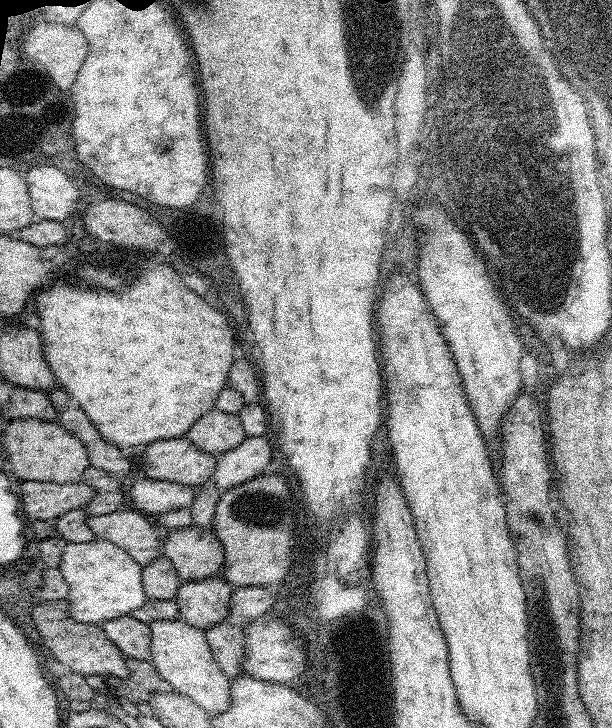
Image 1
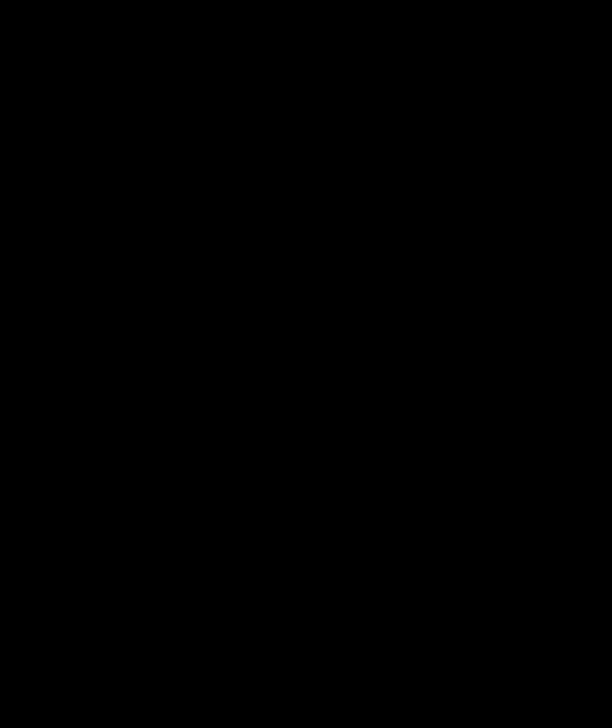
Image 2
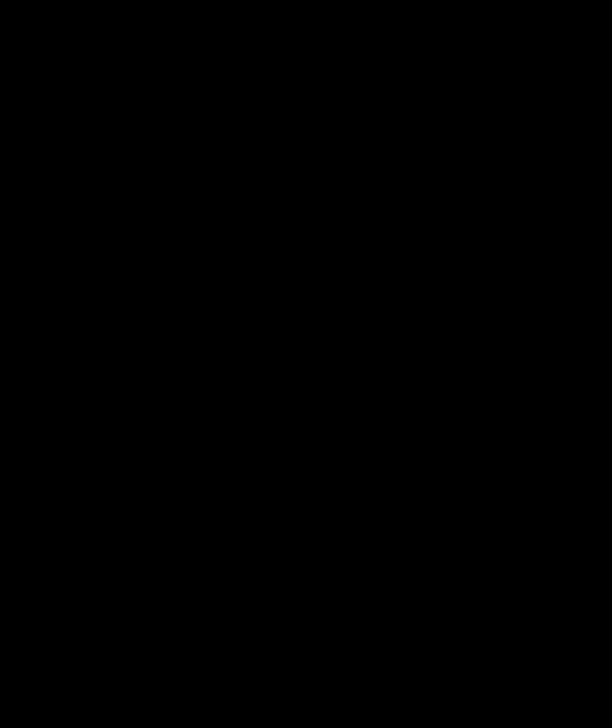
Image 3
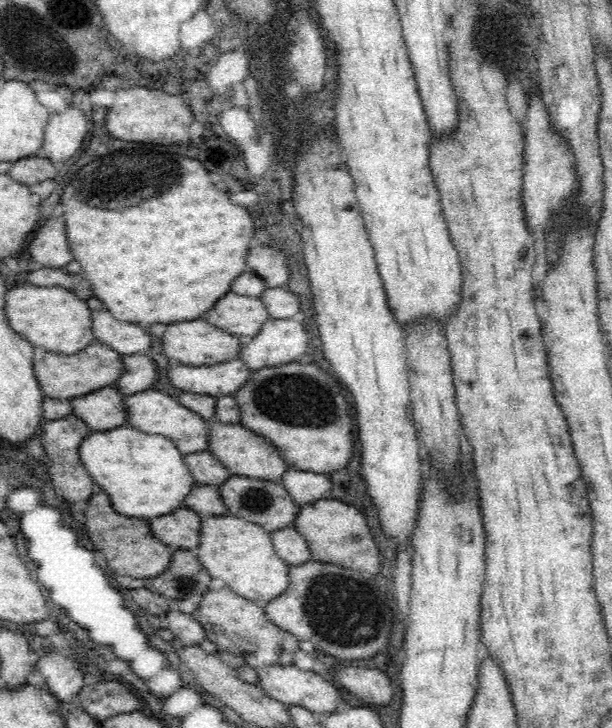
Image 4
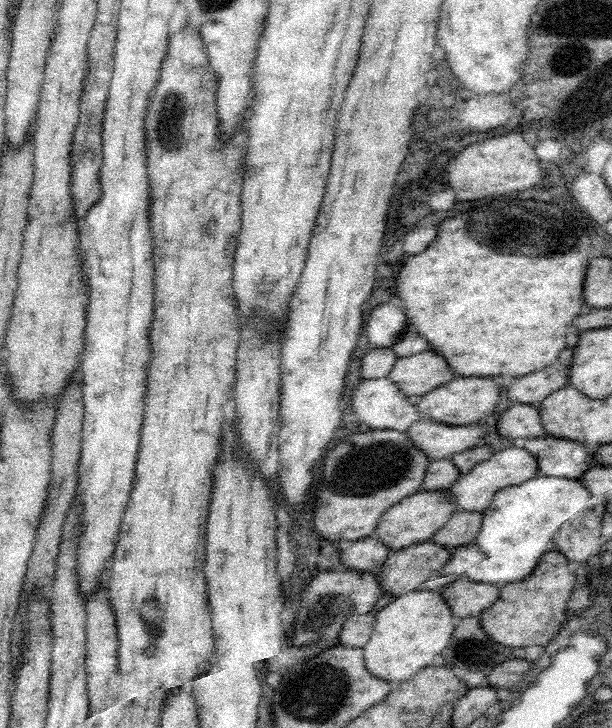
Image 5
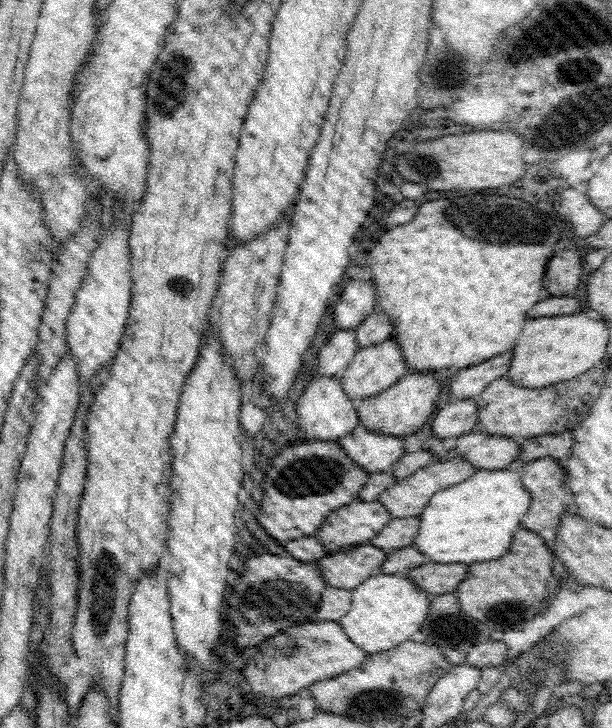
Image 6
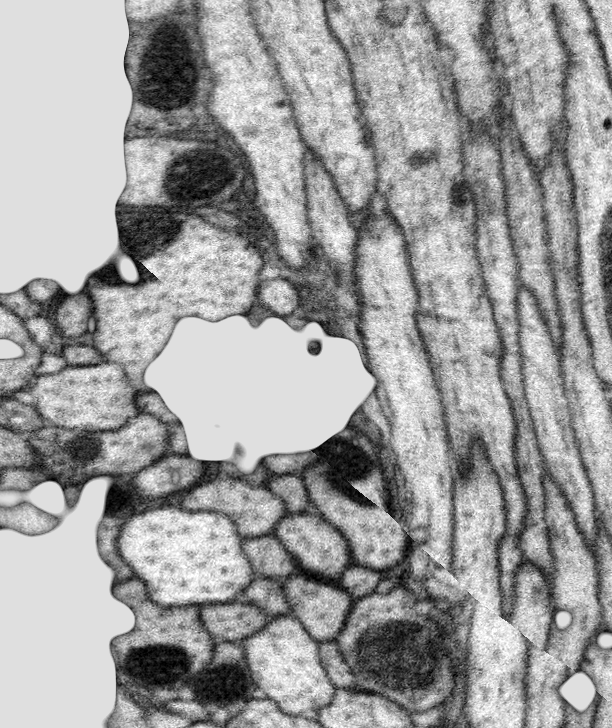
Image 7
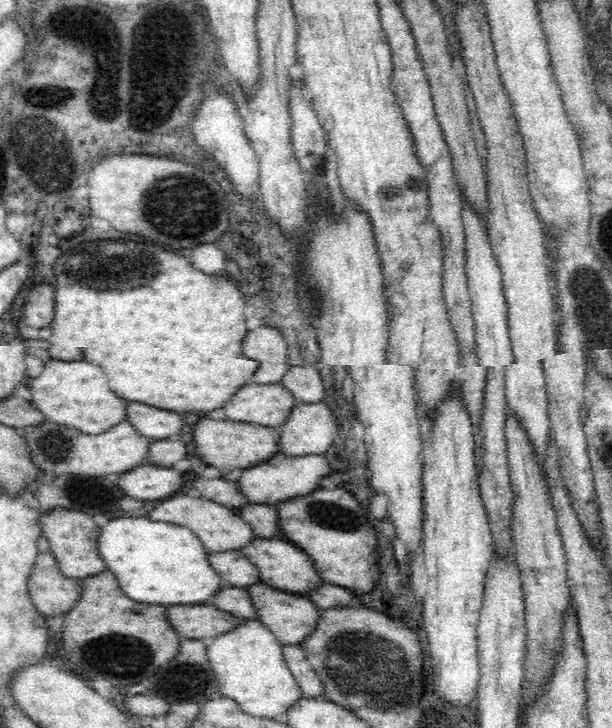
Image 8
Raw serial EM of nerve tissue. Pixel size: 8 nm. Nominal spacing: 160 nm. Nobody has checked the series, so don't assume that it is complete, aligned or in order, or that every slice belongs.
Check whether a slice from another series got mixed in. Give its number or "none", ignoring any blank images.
none

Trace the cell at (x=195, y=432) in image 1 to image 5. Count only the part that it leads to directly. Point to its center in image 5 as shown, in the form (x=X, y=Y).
(x=418, y=375)

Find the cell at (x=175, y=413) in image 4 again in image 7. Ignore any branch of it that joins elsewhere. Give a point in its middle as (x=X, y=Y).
(x=254, y=510)

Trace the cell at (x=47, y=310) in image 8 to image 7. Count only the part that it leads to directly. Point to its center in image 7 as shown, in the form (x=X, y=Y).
(x=74, y=317)

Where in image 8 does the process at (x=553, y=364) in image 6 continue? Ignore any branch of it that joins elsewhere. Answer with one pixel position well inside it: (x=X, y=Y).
(x=76, y=394)

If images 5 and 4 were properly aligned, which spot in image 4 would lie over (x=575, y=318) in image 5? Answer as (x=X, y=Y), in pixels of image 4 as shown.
(x=95, y=271)

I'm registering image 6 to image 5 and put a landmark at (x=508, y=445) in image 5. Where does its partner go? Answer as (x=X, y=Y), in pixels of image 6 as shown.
(x=461, y=445)

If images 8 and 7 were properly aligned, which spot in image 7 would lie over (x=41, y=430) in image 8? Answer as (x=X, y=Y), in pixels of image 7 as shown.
(x=70, y=434)

